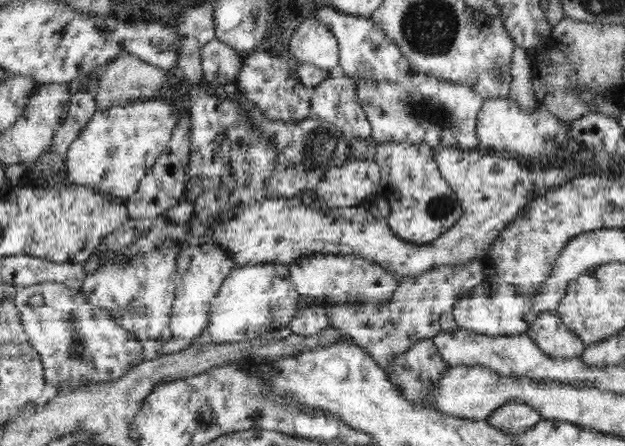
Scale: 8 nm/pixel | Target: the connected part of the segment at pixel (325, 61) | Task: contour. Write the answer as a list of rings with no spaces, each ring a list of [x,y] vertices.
[[[307,18],[292,33],[287,55],[295,62],[310,63],[315,69],[332,71],[340,64],[340,45],[322,21]]]

